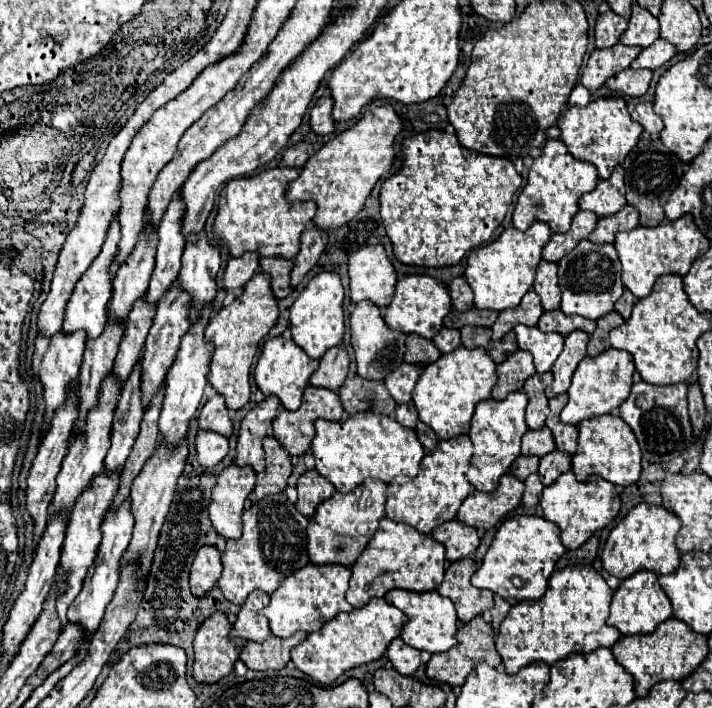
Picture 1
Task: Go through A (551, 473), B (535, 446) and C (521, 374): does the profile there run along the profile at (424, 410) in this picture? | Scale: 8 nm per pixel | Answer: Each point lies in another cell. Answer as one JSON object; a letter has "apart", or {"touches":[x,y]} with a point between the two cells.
{"A":"apart","B":"apart","C":{"touches":[496,380]}}

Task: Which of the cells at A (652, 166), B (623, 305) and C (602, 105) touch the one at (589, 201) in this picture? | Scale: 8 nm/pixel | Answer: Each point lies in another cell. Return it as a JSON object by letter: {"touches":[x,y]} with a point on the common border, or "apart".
{"A":{"touches":[624,184]},"B":"apart","C":{"touches":[611,173]}}

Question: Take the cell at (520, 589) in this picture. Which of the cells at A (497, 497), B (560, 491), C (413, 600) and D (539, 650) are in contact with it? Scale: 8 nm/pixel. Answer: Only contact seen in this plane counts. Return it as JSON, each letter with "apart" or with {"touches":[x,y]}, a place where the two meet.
{"A":{"touches":[503,519]},"B":{"touches":[560,531]},"C":"apart","D":{"touches":[543,593]}}

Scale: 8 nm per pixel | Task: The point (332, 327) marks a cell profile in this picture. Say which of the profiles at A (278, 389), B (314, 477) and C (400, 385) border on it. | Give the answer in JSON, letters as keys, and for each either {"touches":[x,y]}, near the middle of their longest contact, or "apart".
{"A":{"touches":[304,350]},"B":"apart","C":"apart"}

